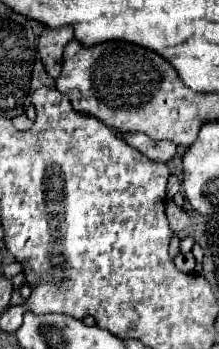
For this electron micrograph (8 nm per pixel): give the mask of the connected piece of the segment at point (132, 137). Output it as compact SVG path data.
M126 132L122 134L124 142L132 148L136 148L138 152L146 154L150 160L158 160L158 162L168 162L174 154L176 154L176 144L168 142L168 140L152 140L146 134L140 132Z

